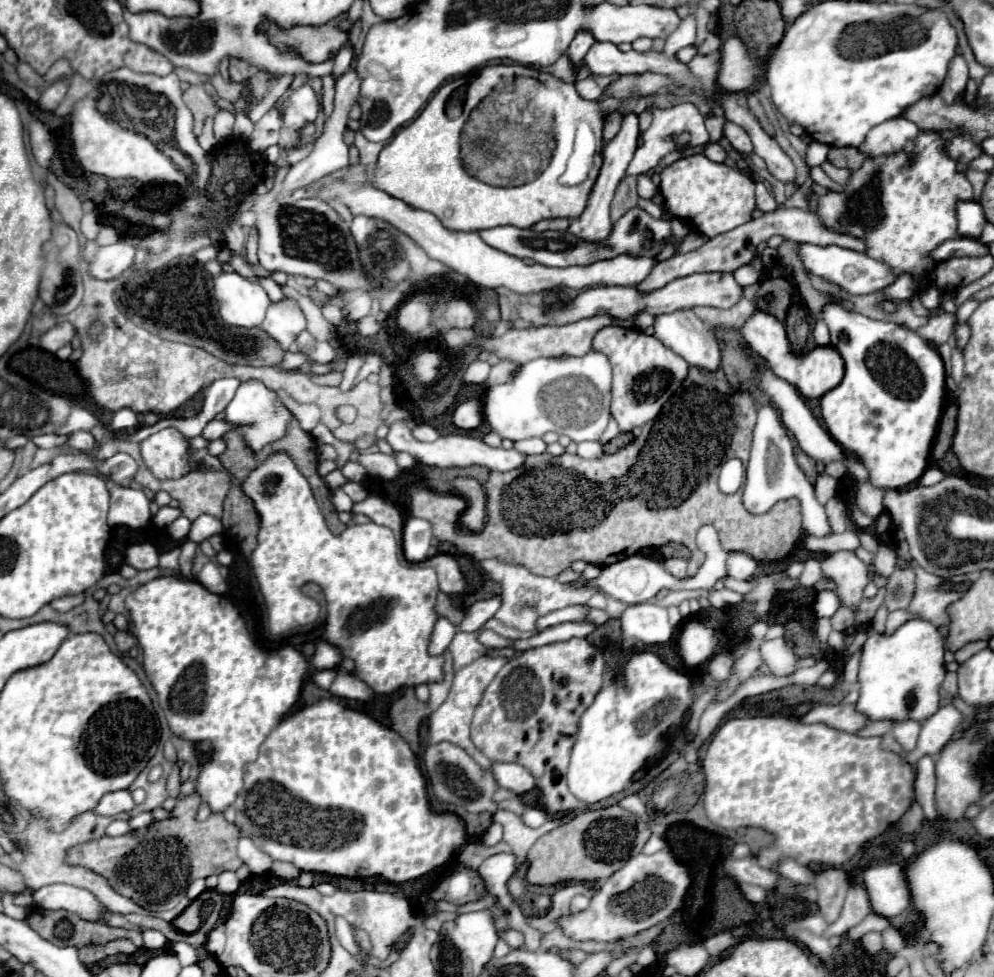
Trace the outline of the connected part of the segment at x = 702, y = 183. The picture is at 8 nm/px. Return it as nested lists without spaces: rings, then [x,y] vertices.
[[[692,155],[668,165],[660,173],[660,179],[660,191],[664,195],[668,213],[682,219],[698,235],[712,239],[724,231],[736,229],[738,225],[744,225],[754,219],[754,181],[724,163],[714,163],[704,155]]]

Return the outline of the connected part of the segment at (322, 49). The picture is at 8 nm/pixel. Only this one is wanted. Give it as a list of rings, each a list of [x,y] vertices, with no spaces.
[[[338,17],[338,21],[330,21],[330,25],[322,25],[322,29],[298,27],[298,29],[290,29],[290,31],[286,31],[286,33],[274,29],[274,25],[270,25],[270,23],[264,23],[262,29],[270,35],[270,39],[272,39],[276,45],[280,45],[280,47],[284,47],[284,45],[292,45],[304,59],[308,59],[308,61],[312,61],[312,63],[320,63],[320,61],[324,61],[324,59],[328,59],[328,57],[334,57],[334,55],[338,53],[338,49],[344,45],[344,41],[348,39],[348,33],[338,29],[340,21],[342,21],[342,17]]]

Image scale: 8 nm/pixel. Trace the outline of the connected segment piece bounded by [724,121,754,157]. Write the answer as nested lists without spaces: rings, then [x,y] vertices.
[[[728,121],[728,123],[724,125],[724,133],[726,133],[728,141],[732,143],[732,147],[734,147],[740,155],[748,157],[750,153],[754,153],[754,145],[752,145],[752,141],[750,141],[748,133],[746,133],[740,125],[736,125],[736,123],[730,123],[730,121]]]

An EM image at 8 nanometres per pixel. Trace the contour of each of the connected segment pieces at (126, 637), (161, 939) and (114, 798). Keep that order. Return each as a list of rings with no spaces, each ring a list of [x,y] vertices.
[[[116,631],[116,645],[118,645],[118,649],[124,653],[124,651],[128,651],[132,645],[134,645],[134,637],[128,633],[128,631]]]
[[[146,929],[142,937],[144,937],[144,947],[150,951],[158,951],[168,945],[168,939],[160,931],[154,931],[154,929]]]
[[[116,791],[116,793],[110,793],[110,795],[106,795],[100,803],[98,803],[98,807],[94,809],[96,813],[100,813],[100,815],[118,815],[118,813],[128,813],[128,811],[132,811],[136,807],[136,803],[134,803],[134,799],[132,799],[132,795],[130,795],[130,791]]]

